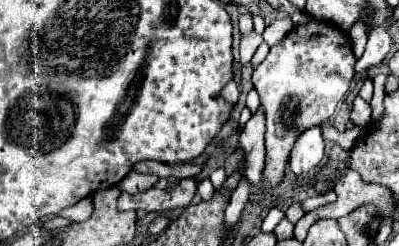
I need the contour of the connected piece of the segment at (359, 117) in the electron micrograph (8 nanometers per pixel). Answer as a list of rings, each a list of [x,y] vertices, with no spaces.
[[[356,96],[354,104],[352,104],[352,114],[350,114],[352,122],[354,122],[356,126],[364,126],[364,128],[366,128],[366,126],[370,126],[370,114],[372,114],[370,104],[364,102],[360,96]]]

